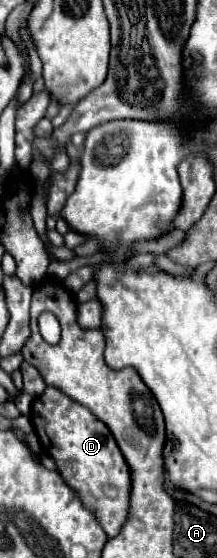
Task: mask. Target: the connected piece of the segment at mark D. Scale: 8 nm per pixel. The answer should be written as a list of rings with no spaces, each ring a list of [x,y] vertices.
[[[48,387],[32,403],[32,423],[42,449],[56,459],[66,485],[78,493],[86,509],[94,513],[108,537],[116,537],[130,517],[132,471],[114,441],[110,429],[86,407],[72,401],[54,387]]]

